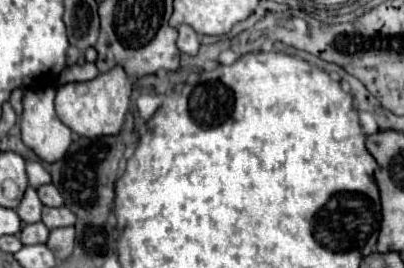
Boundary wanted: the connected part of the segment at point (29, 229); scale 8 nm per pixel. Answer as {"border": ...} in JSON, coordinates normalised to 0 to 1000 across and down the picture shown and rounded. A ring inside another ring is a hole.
{"border":[[[77,832],[57,840],[47,892],[57,914],[87,914],[87,907],[111,907],[121,884],[121,854],[106,832]]]}

